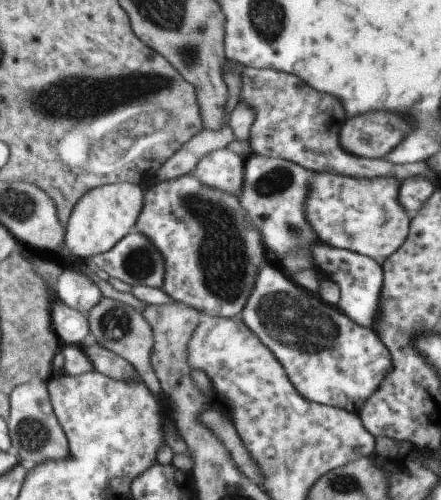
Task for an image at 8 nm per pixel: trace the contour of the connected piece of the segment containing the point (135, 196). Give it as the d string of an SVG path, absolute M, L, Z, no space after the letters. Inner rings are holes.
M121 182L101 185L81 196L64 224L64 245L75 260L92 258L107 252L128 234L143 206L144 194L135 183Z

